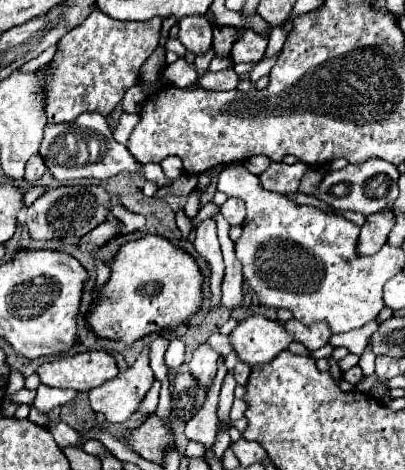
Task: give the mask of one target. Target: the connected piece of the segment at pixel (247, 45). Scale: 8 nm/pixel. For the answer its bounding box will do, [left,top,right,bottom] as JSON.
[232,29,268,63]

